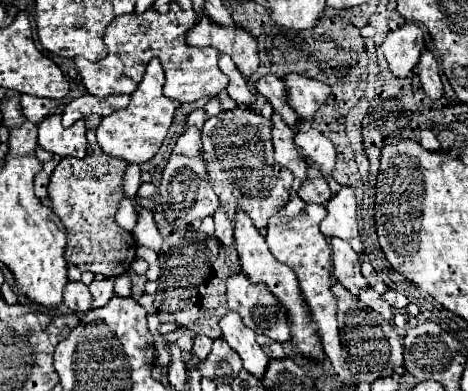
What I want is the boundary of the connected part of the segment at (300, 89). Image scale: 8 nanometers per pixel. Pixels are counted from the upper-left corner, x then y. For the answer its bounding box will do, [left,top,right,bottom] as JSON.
[285,73,331,121]

